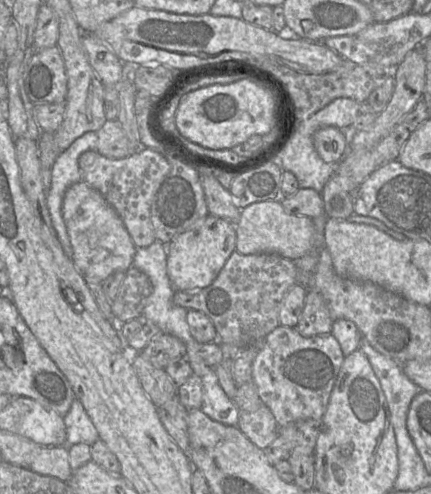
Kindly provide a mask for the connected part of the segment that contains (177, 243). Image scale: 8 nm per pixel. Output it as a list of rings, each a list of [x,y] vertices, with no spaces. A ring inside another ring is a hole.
[[[208,214],[200,223],[177,235],[167,245],[167,274],[176,291],[200,290],[219,275],[236,250],[236,225]]]

